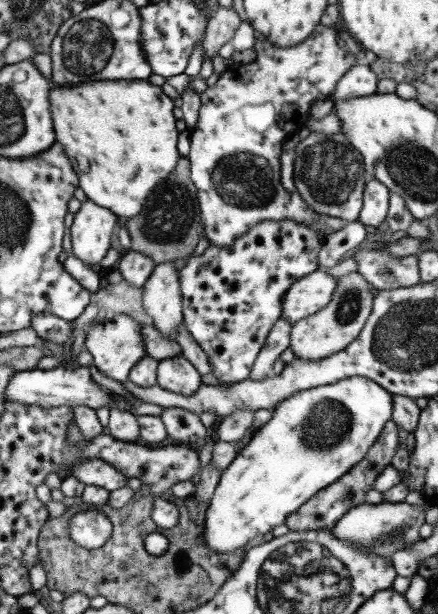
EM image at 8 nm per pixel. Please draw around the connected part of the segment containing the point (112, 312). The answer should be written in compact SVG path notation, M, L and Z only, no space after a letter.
M124 280L90 293L89 303L95 303L96 316L92 322L111 320L122 313L134 317L140 324L152 325L152 317L142 308L141 288L128 285Z

